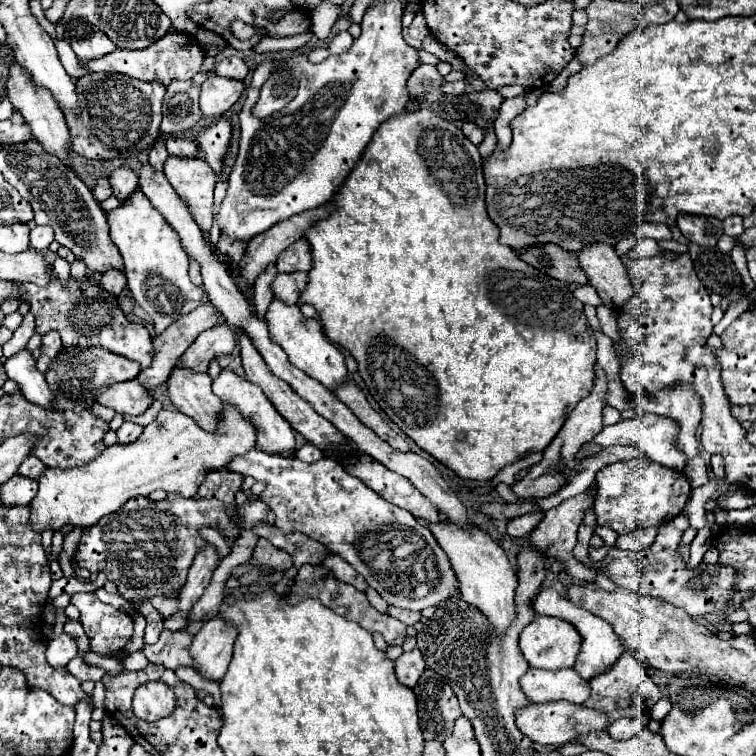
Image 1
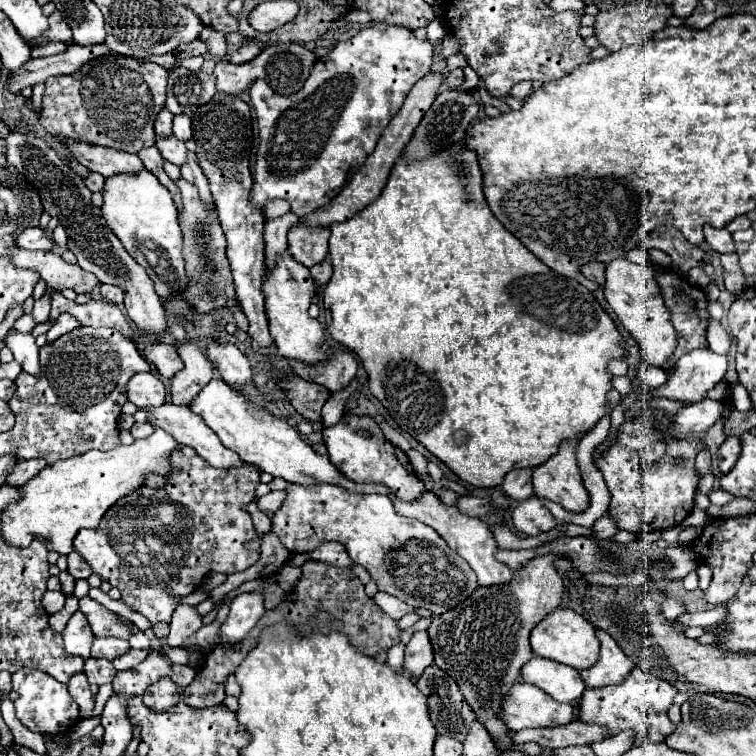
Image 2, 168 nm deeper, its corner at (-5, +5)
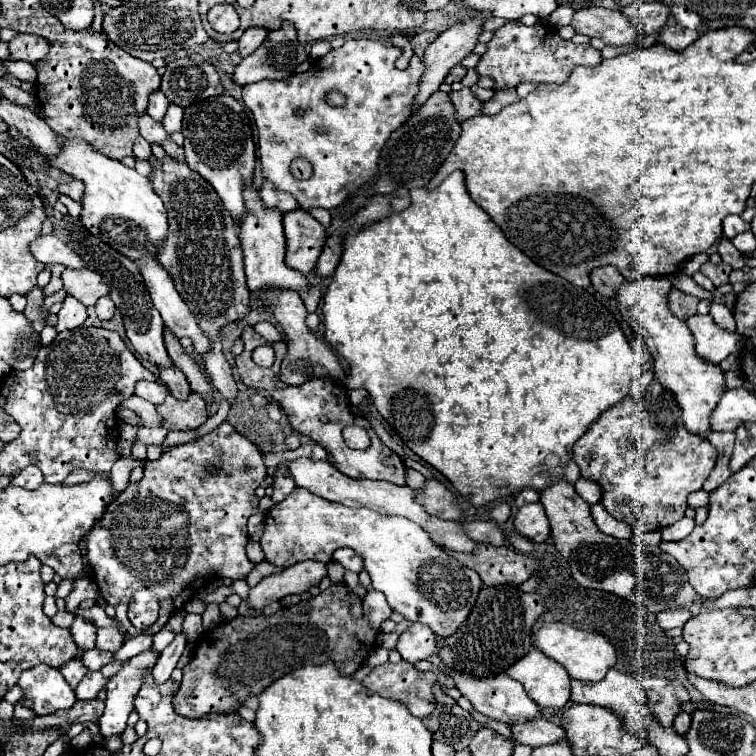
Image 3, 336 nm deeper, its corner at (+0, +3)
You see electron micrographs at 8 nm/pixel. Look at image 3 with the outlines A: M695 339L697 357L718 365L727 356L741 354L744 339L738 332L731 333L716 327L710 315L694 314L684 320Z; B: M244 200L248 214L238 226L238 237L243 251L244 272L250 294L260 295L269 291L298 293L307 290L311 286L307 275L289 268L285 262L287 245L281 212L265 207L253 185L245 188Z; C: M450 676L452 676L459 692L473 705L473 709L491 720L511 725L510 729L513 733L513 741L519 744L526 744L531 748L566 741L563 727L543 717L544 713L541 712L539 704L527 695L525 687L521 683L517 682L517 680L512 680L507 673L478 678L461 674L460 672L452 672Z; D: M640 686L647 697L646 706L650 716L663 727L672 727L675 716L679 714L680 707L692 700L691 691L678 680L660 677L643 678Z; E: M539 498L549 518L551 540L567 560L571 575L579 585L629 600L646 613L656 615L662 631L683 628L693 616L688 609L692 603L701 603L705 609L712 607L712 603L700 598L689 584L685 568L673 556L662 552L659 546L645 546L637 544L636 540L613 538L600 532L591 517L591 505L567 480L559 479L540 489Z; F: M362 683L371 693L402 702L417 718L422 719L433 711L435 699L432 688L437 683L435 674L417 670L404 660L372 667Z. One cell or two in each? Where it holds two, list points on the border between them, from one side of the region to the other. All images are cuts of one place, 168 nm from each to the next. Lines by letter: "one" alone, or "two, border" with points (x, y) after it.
A: one
B: one
C: two, border (542, 717), (526, 721), (511, 725)
D: one
E: two, border (687, 608), (675, 607), (673, 609), (665, 609), (656, 615)
F: one

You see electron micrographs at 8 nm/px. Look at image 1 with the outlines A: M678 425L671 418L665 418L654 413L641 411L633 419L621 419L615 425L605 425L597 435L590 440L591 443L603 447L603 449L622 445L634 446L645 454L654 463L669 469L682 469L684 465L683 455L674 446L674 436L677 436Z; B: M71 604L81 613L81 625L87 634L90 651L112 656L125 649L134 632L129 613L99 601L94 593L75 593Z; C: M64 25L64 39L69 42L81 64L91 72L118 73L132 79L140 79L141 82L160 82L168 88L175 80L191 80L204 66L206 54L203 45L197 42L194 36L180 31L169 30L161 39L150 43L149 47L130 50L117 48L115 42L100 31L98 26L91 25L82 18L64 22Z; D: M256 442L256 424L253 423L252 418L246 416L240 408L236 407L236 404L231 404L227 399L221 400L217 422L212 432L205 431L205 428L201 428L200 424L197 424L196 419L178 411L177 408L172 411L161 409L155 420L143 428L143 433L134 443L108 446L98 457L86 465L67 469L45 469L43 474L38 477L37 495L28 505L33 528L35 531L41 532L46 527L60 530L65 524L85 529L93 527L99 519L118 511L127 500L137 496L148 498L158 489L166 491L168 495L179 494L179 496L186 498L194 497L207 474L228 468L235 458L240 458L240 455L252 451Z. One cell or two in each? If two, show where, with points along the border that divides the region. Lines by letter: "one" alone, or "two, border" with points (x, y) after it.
A: one
B: one
C: two, border (118, 48), (91, 61), (81, 63)
D: one

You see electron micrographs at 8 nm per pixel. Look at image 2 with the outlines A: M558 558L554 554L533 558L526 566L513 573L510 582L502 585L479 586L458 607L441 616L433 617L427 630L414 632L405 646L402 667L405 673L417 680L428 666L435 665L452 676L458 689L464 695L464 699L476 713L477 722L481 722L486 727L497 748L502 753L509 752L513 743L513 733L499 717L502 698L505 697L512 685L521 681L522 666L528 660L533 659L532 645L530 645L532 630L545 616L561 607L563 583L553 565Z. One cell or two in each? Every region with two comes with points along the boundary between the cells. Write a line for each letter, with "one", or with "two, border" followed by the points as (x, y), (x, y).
A: two, border (427, 630), (433, 651), (433, 664)

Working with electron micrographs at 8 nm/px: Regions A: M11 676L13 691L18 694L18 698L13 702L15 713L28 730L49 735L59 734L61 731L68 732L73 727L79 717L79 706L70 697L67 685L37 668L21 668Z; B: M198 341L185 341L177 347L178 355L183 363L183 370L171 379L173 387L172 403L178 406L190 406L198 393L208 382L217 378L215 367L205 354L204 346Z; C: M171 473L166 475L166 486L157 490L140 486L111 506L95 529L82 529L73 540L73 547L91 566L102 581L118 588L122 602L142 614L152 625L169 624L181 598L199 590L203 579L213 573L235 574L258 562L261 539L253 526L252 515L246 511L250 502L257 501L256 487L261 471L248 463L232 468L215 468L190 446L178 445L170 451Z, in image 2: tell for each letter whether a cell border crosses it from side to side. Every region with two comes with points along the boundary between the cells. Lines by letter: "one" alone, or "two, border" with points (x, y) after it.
A: one
B: one
C: one

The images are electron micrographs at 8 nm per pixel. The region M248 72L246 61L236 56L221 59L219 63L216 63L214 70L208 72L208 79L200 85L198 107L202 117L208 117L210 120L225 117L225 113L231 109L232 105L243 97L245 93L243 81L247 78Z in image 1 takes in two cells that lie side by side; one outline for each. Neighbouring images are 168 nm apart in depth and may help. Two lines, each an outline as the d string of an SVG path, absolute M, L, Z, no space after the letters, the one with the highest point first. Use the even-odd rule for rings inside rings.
M232 56L226 59L221 59L219 63L216 63L213 72L221 77L231 80L236 79L236 81L243 82L248 76L249 68L246 61L239 57Z
M213 71L208 72L208 79L200 85L200 94L198 95L198 107L202 117L208 117L210 120L225 117L225 113L231 109L238 99L245 93L244 83L236 79L227 79L216 75Z

